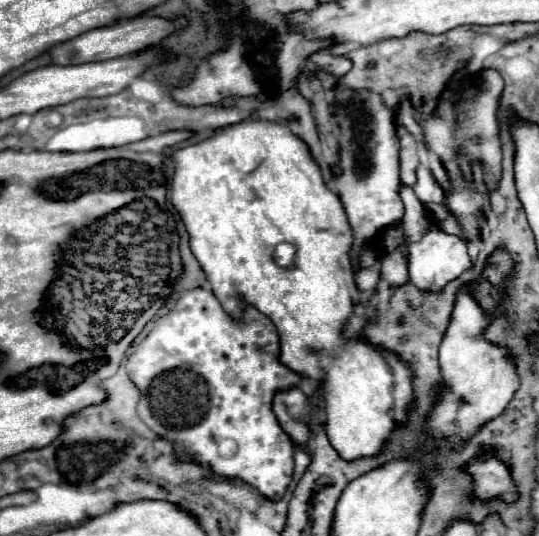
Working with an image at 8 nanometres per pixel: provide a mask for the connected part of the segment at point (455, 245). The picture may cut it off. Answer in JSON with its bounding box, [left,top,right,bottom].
[407,223,473,293]

